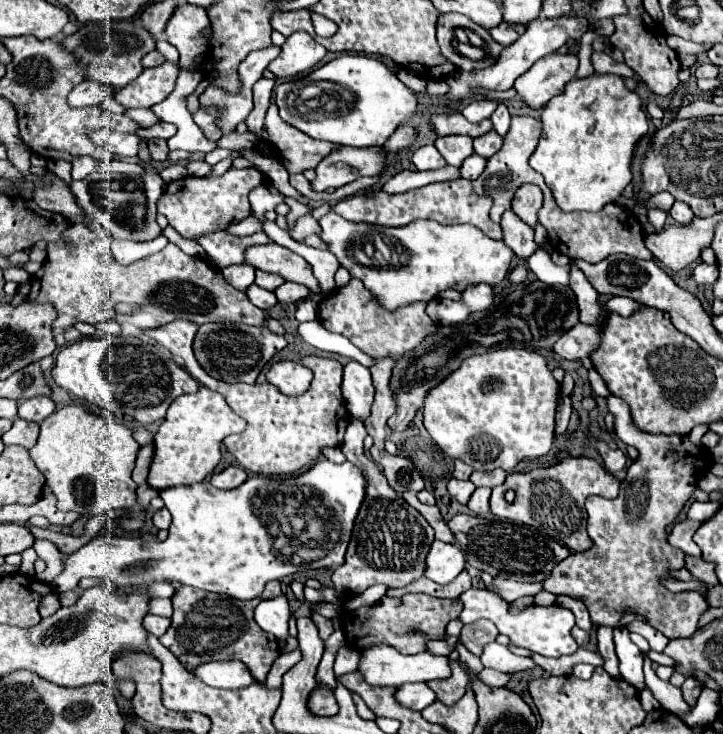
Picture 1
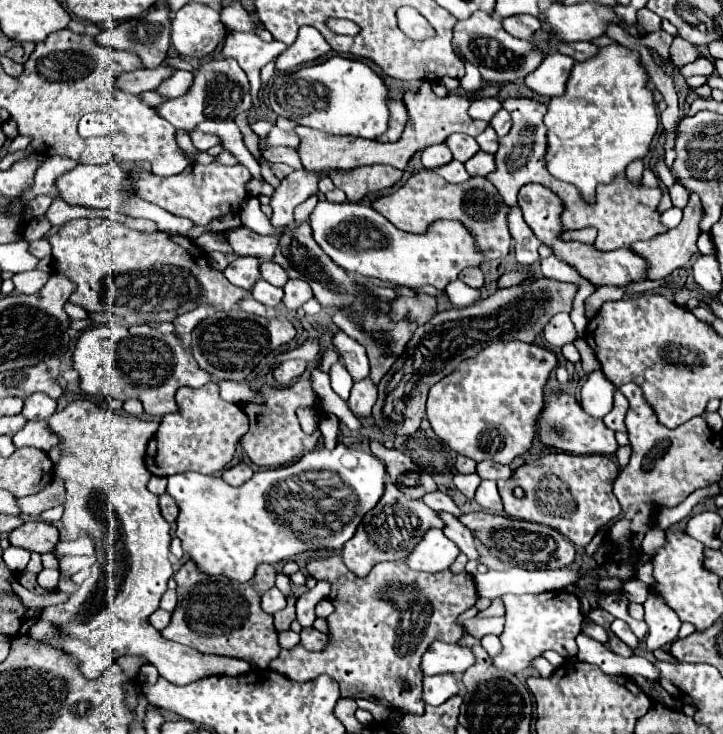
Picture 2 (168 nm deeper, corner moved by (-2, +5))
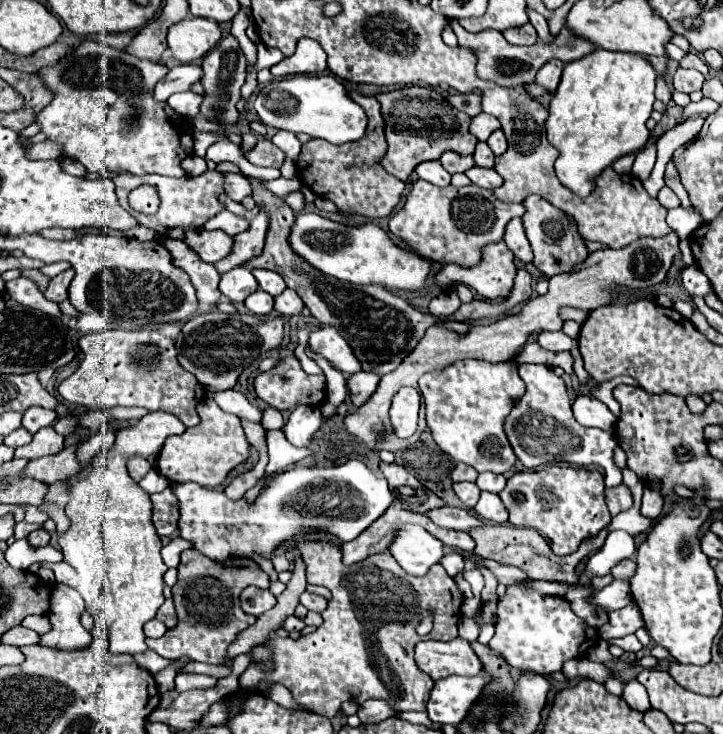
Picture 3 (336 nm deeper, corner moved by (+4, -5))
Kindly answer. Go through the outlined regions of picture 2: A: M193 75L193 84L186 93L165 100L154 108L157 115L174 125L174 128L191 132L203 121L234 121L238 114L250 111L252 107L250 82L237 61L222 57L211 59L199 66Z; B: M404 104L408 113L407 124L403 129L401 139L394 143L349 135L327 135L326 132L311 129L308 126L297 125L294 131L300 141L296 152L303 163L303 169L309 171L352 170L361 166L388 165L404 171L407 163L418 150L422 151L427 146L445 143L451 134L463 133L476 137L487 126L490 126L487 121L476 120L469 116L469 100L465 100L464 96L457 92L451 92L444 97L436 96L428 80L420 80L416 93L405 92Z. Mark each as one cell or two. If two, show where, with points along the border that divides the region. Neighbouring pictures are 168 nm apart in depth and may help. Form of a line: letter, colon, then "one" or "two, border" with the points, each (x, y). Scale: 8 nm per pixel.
A: one
B: one

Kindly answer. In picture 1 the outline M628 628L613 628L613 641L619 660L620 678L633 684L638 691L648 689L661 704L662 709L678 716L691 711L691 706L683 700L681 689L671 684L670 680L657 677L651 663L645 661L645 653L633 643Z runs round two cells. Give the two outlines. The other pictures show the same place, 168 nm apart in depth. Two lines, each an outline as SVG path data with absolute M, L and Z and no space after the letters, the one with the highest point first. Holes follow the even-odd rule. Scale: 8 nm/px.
M613 628L613 641L619 660L620 678L633 684L638 691L646 689L644 684L645 653L633 643L628 628Z
M645 661L643 683L661 704L660 707L678 716L684 716L687 711L691 711L692 707L683 700L681 689L671 684L670 680L659 679L651 667L651 663Z

